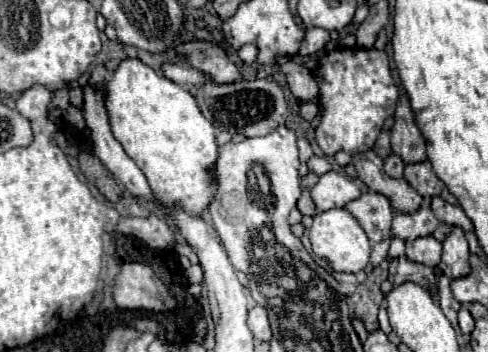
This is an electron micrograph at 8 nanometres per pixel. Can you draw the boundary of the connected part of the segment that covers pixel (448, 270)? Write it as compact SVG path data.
M452 228L448 238L442 242L442 260L438 268L442 270L444 276L448 278L462 278L468 276L470 264L468 264L470 252L468 252L468 242L464 236L462 228Z

